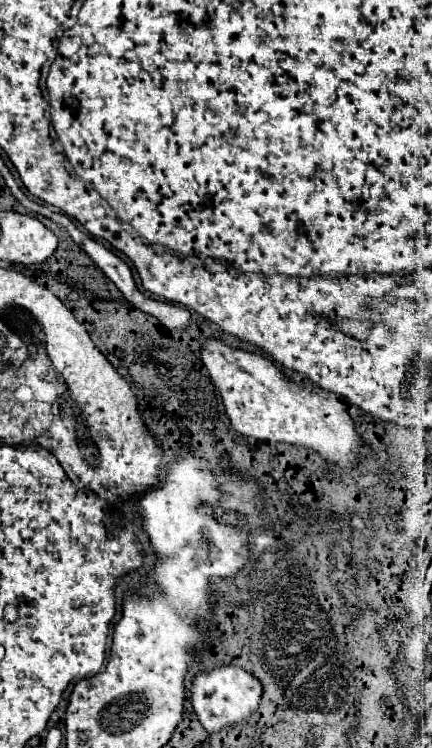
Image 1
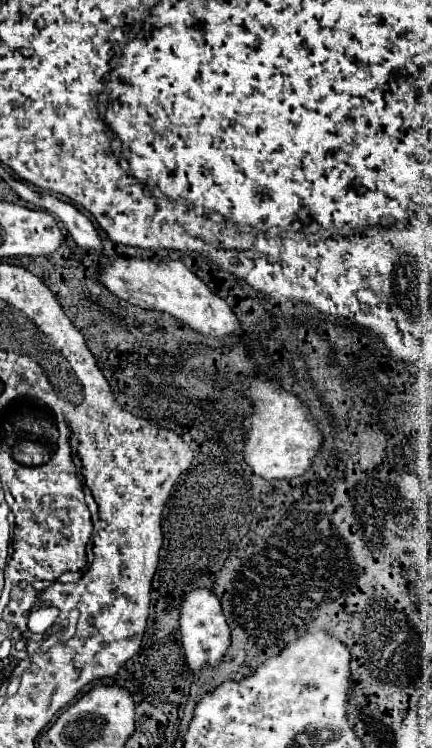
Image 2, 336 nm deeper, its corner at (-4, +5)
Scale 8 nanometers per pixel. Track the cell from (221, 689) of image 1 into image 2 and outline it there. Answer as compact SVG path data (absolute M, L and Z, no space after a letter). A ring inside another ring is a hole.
M194 590L184 596L180 604L180 632L186 662L194 672L218 664L230 648L230 628L226 624L218 598L210 590Z

